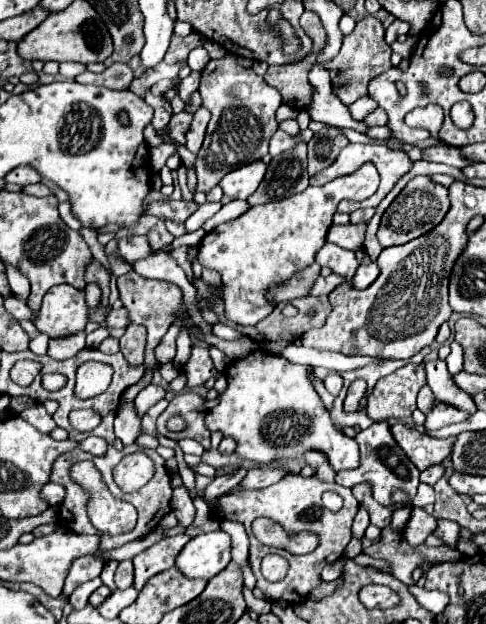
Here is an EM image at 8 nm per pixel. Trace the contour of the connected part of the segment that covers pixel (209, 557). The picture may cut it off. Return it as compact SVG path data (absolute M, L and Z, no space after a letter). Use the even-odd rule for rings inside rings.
M225 531L193 537L175 559L175 567L191 579L211 579L231 561L231 539Z

